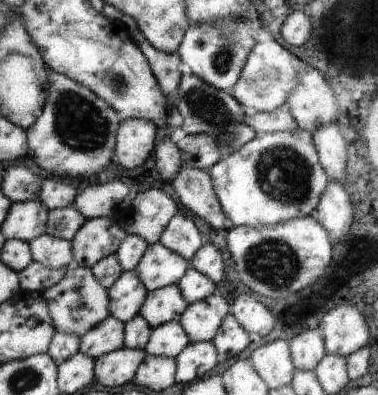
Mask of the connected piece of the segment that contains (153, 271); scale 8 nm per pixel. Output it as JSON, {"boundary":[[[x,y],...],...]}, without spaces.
{"boundary":[[[160,241],[149,244],[141,262],[138,262],[134,274],[142,280],[148,292],[167,286],[178,285],[181,278],[189,270],[190,263],[186,262],[180,254],[168,250]]]}

